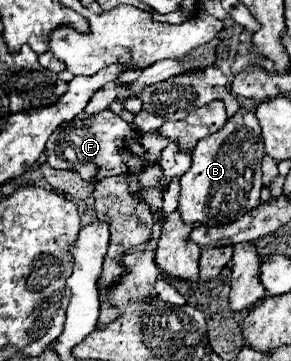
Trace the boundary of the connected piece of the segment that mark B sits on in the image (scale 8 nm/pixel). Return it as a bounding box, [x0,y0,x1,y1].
[178,108,264,226]

